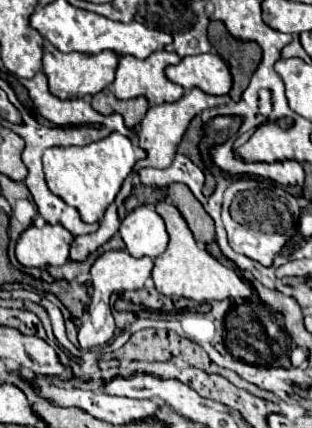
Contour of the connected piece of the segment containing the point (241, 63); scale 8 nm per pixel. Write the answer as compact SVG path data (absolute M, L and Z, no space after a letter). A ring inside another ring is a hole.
M212 21L208 25L208 39L212 47L218 51L218 55L224 61L228 61L228 67L232 69L232 79L234 79L230 97L234 101L240 101L244 89L250 83L252 73L260 65L260 59L262 59L260 45L254 41L244 43L240 39L234 39L222 21Z

